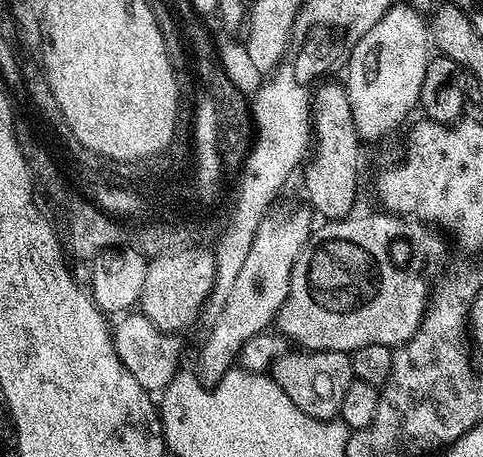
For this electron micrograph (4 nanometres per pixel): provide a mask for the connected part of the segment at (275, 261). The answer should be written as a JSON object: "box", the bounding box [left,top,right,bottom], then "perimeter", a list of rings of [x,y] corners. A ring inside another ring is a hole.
{"box":[196,203,315,384],"perimeter":[[[286,203],[283,207],[275,206],[264,217],[260,229],[256,229],[256,237],[252,241],[252,249],[248,249],[240,277],[236,277],[232,293],[228,293],[226,304],[217,312],[214,325],[202,343],[196,374],[203,384],[219,383],[224,373],[235,366],[234,358],[241,353],[242,346],[249,339],[256,338],[269,323],[271,326],[277,320],[278,310],[288,297],[292,269],[310,241],[315,226],[313,218],[315,216],[309,206]]]}

